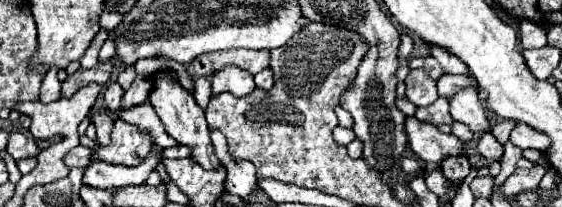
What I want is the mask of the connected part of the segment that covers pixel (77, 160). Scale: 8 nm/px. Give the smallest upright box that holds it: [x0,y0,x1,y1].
[65,146,93,168]

